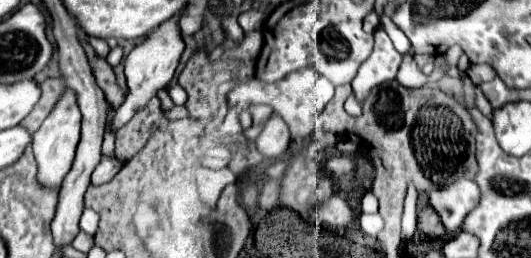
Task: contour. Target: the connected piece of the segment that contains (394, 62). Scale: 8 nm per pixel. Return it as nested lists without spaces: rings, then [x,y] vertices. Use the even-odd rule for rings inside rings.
[[[378,29],[374,33],[374,39],[376,39],[376,45],[374,45],[372,55],[360,65],[360,69],[352,81],[354,97],[360,103],[364,103],[364,99],[370,95],[372,87],[378,87],[380,83],[396,79],[398,67],[400,67],[402,59],[406,57],[394,49],[394,45],[388,39],[384,29]]]

